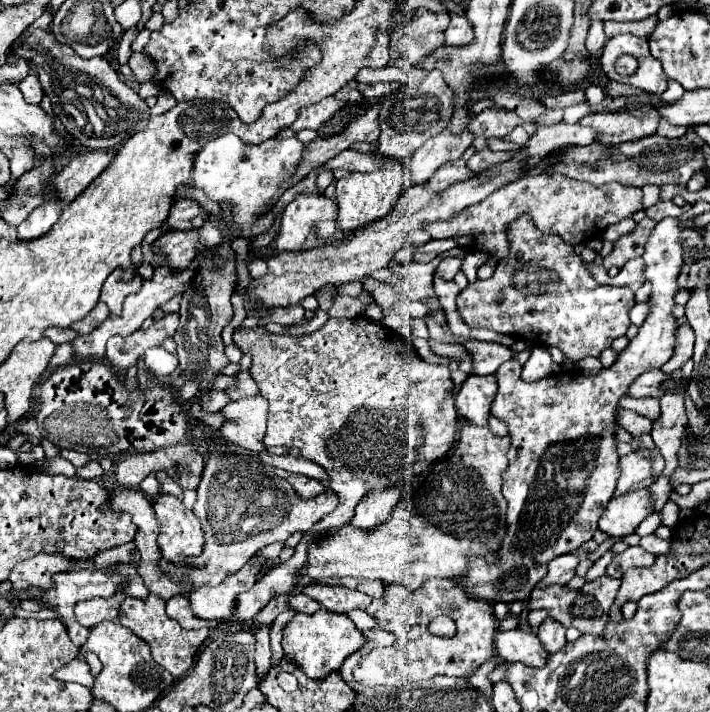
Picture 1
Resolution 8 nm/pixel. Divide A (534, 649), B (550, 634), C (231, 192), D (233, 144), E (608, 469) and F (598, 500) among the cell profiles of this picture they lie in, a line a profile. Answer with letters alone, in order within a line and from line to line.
A
B
C D
E F

